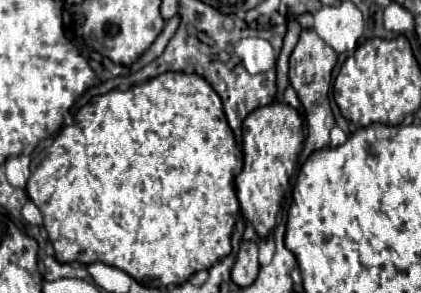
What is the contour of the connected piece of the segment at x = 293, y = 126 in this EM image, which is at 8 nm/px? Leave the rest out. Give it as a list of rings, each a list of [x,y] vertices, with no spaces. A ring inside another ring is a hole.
[[[272,101],[266,107],[254,109],[242,123],[244,131],[244,169],[236,177],[236,191],[242,213],[256,229],[258,237],[268,237],[274,229],[276,215],[282,207],[284,193],[290,190],[290,174],[295,171],[299,153],[304,145],[304,125],[300,113],[288,103]]]

